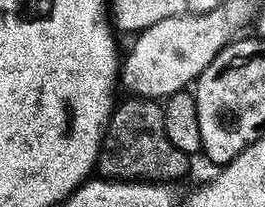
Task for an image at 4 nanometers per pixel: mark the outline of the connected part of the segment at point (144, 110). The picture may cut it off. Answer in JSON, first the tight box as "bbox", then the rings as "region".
{"bbox":[96,97,191,184],"region":[[[127,97],[127,102],[115,105],[106,131],[102,134],[102,146],[98,149],[96,170],[103,179],[112,182],[145,182],[163,184],[182,178],[191,159],[168,140],[162,123],[162,108],[155,99]]]}

